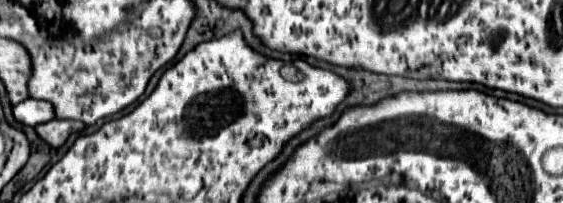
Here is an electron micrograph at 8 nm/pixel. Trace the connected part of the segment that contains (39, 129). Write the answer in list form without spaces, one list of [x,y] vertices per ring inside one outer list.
[[[51,120],[51,122],[45,122],[45,124],[39,124],[35,126],[35,132],[47,142],[51,144],[53,148],[59,148],[61,144],[65,144],[65,140],[69,138],[71,132],[75,132],[77,124],[71,122],[71,120]]]

